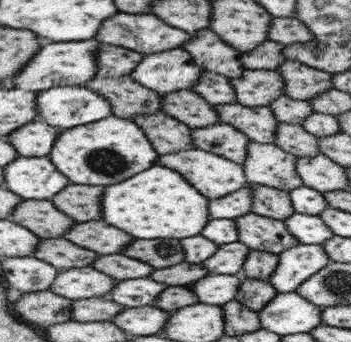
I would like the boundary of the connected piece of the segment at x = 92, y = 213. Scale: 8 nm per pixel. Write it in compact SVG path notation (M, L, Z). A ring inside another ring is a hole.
M66 186L50 200L60 212L76 222L100 218L100 186Z

